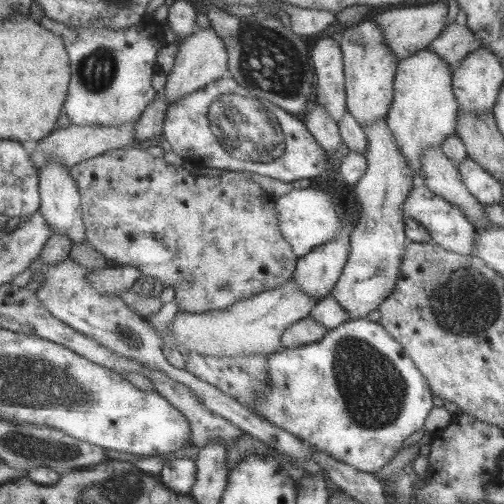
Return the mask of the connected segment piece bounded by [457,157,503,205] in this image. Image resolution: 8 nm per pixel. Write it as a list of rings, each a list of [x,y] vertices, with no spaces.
[[[470,157],[458,164],[461,178],[471,195],[483,205],[502,204],[502,183]]]

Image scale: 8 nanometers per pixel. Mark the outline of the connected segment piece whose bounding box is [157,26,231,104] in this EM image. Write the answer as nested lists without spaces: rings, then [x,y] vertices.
[[[210,26],[206,29],[198,28],[194,34],[186,37],[182,43],[178,44],[179,51],[176,54],[174,66],[167,76],[166,84],[157,95],[164,95],[169,104],[198,89],[204,88],[207,84],[218,79],[231,77],[228,66],[228,51],[226,44],[222,42],[222,37],[214,32]]]

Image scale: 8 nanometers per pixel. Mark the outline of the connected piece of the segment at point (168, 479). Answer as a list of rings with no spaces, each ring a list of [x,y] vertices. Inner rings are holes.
[[[184,457],[166,460],[159,477],[169,489],[188,495],[196,482],[196,459]]]

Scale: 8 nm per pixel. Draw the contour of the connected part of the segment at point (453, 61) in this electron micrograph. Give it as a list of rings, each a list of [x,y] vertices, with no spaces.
[[[454,22],[442,30],[440,36],[434,38],[426,49],[438,54],[440,59],[444,59],[454,67],[481,46],[481,40],[470,30],[470,27]]]

